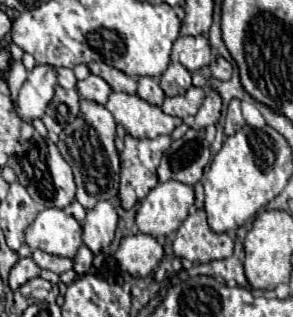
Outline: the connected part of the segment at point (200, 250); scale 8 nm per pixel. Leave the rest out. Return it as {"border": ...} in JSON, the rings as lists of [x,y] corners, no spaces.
{"border":[[[192,210],[174,234],[174,254],[192,262],[212,262],[232,256],[234,240],[214,232],[206,222],[204,210]]]}

